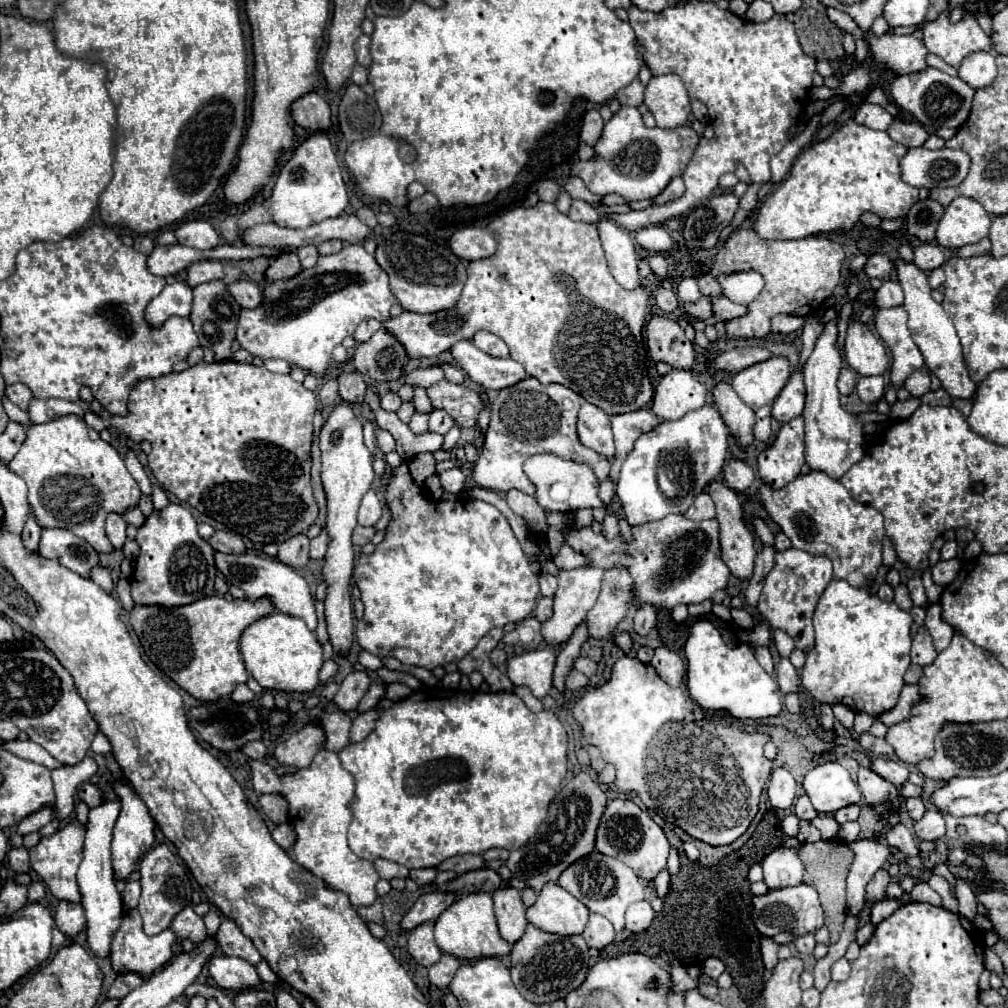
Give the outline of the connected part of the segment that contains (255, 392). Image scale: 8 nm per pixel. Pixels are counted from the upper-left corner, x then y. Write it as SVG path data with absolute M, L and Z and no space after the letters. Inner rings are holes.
M234 360L230 362L200 362L184 372L172 372L154 380L142 380L138 382L132 392L130 392L130 406L126 416L112 416L110 424L116 426L122 434L132 438L134 442L148 440L152 444L152 452L148 458L148 466L156 480L174 494L178 500L188 502L192 508L200 510L202 514L214 518L216 522L224 524L230 532L242 534L250 538L254 544L282 544L282 540L288 540L290 536L298 532L306 532L318 516L318 506L312 496L312 486L310 486L310 446L312 446L312 418L318 408L318 398L312 390L306 390L300 382L294 382L290 376L284 374L274 374L268 372L264 366L254 366L254 364L238 364Z

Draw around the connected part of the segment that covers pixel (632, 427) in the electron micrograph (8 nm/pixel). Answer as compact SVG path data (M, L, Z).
M640 408L634 412L626 412L626 414L612 414L610 422L614 430L614 442L616 442L616 460L610 470L610 480L616 482L626 454L630 454L634 448L634 440L642 432L646 432L646 428L652 428L654 424L660 424L662 420L654 416L648 408Z

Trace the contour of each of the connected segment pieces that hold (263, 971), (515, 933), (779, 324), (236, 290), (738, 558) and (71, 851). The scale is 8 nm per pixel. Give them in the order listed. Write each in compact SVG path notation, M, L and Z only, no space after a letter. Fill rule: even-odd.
M262 960L262 962L256 966L256 972L258 972L260 980L264 980L264 982L270 982L270 984L274 984L274 982L278 980L278 976L272 972L272 968L268 966L268 962L266 962L266 960Z
M502 886L498 888L494 894L494 914L498 920L498 928L500 928L500 936L504 940L508 940L510 944L514 944L516 940L522 938L522 932L528 926L526 920L526 908L522 904L520 892L512 886Z
M778 314L772 320L772 332L780 332L780 334L790 334L798 328L802 328L802 318L800 316L790 316L790 314Z
M238 280L228 284L228 292L242 308L256 308L258 300L262 300L262 290L258 284L250 280Z
M714 480L708 486L708 494L716 504L716 520L720 524L720 546L722 546L722 560L726 562L726 566L730 568L730 572L740 578L740 580L748 580L752 578L752 570L754 570L754 558L756 558L756 548L754 548L754 536L752 530L744 518L744 508L740 502L740 496L736 492L732 492L722 480Z
M66 824L58 828L52 836L44 836L34 848L30 848L30 866L32 870L46 882L50 892L58 896L58 900L66 902L80 902L82 894L76 884L76 872L82 862L82 844L84 844L84 826L80 824Z

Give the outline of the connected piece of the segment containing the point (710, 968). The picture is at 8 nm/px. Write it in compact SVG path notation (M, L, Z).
M710 958L710 960L706 960L706 962L702 964L702 972L704 972L708 978L712 978L712 980L716 980L724 970L726 970L724 964L722 964L720 960L714 960L714 958Z

